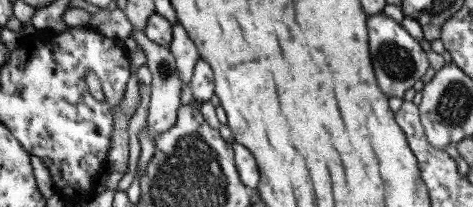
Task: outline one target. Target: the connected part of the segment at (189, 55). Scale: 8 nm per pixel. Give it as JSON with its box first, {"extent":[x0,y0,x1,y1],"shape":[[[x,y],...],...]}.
{"extent":[168,20,199,84],"shape":[[[177,20],[172,25],[172,40],[168,49],[174,57],[178,78],[182,80],[182,84],[187,84],[193,75],[193,68],[198,62],[199,55],[194,43],[186,36],[183,26],[177,23]]]}

